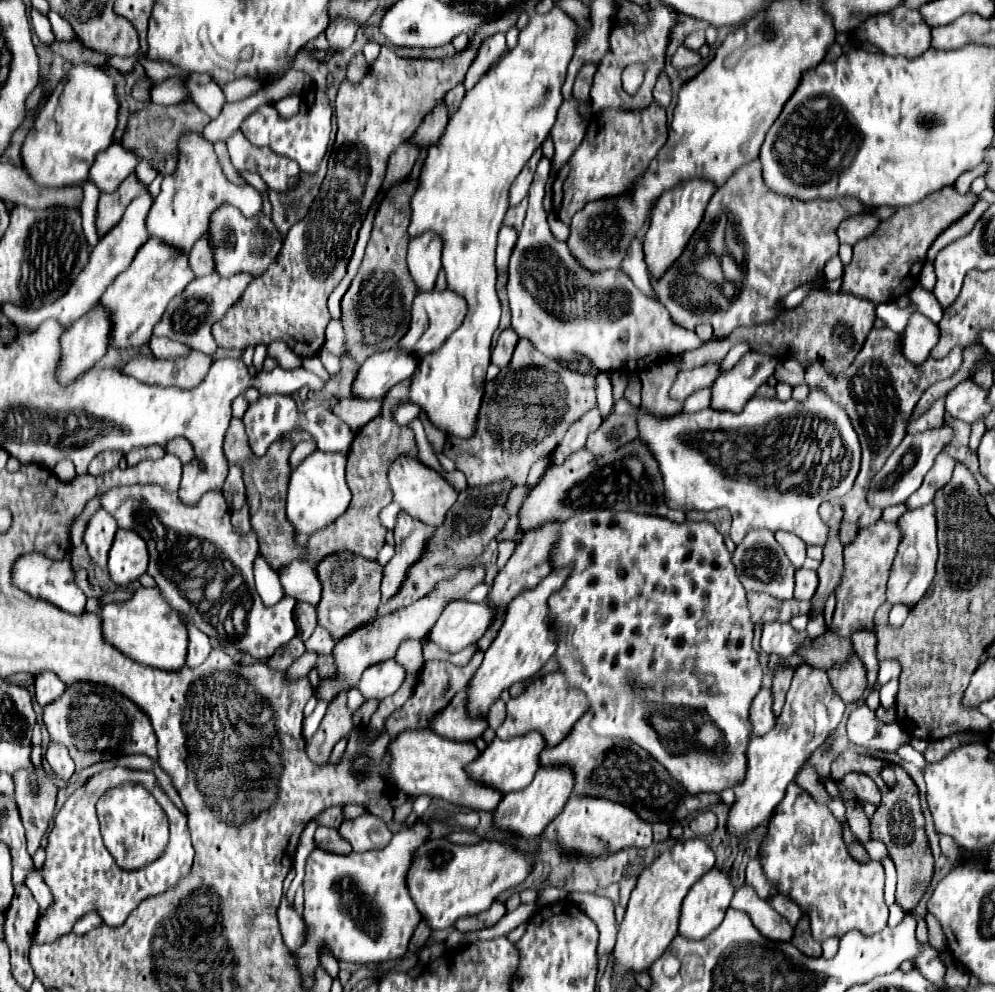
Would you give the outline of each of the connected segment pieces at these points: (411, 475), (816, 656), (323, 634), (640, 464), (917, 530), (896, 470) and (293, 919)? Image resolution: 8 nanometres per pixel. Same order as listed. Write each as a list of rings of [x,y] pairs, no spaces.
[[[396,460],[392,464],[390,484],[392,484],[392,492],[394,492],[394,502],[404,512],[408,512],[412,518],[422,520],[424,524],[430,524],[434,528],[444,524],[446,512],[454,506],[454,502],[458,498],[458,492],[450,484],[444,484],[444,480],[438,472],[434,472],[432,468],[428,468],[424,464],[416,464],[416,460]]]
[[[826,632],[824,636],[816,638],[816,652],[800,652],[800,656],[804,656],[812,666],[828,670],[834,668],[836,664],[844,664],[848,654],[852,654],[850,650],[852,648],[848,640],[842,640],[842,636]]]
[[[316,626],[314,634],[312,634],[304,644],[306,644],[306,650],[308,650],[308,652],[326,654],[326,656],[330,656],[332,650],[334,650],[334,646],[336,646],[336,642],[334,642],[334,638],[328,634],[328,630],[326,630],[326,628],[320,628],[320,626]]]
[[[640,438],[604,456],[596,456],[588,448],[580,448],[570,454],[564,464],[550,464],[542,482],[524,502],[518,524],[522,530],[528,530],[542,522],[568,520],[584,510],[630,510],[634,514],[660,516],[672,522],[682,522],[686,518],[686,512],[670,510],[666,506],[658,462]]]
[[[928,504],[918,510],[908,510],[898,520],[900,530],[904,532],[904,540],[898,546],[896,560],[890,568],[886,600],[888,604],[908,604],[910,608],[924,596],[928,586],[936,574],[936,560],[938,560],[938,546],[936,546],[936,516],[934,504]]]
[[[946,420],[940,424],[940,428],[930,428],[926,432],[918,432],[918,434],[906,434],[902,444],[886,460],[884,468],[880,472],[876,472],[876,476],[872,478],[870,492],[868,492],[868,504],[886,508],[886,506],[906,502],[920,488],[920,484],[922,484],[926,472],[932,468],[936,456],[952,442],[952,438],[954,438],[954,430],[950,428],[950,424]]]
[[[286,895],[282,896],[277,916],[284,943],[288,944],[290,950],[298,950],[306,934],[300,930],[300,916],[296,914],[294,906],[290,905]]]

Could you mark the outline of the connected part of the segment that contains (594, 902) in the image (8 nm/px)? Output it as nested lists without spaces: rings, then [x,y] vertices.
[[[572,892],[570,900],[578,908],[582,908],[592,918],[592,922],[598,926],[600,940],[598,940],[596,956],[600,960],[602,956],[612,952],[612,946],[616,944],[618,926],[616,926],[616,920],[614,920],[614,904],[606,896],[586,894],[586,892]]]

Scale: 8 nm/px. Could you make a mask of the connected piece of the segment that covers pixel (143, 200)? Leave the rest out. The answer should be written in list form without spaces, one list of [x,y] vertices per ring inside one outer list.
[[[142,194],[142,196],[132,200],[132,204],[124,212],[122,220],[106,236],[100,238],[100,242],[96,244],[96,248],[90,254],[88,264],[84,266],[84,272],[80,272],[80,276],[70,284],[68,292],[62,298],[58,298],[56,302],[46,304],[46,306],[42,306],[40,310],[34,310],[34,312],[24,312],[14,304],[4,304],[2,314],[10,322],[14,322],[18,326],[26,326],[30,330],[36,330],[46,318],[54,318],[64,326],[72,326],[80,316],[90,312],[94,308],[94,304],[98,304],[100,296],[106,292],[106,288],[112,284],[112,280],[130,266],[136,252],[150,240],[150,232],[146,228],[146,216],[148,216],[150,206],[152,206],[152,196],[150,194]]]

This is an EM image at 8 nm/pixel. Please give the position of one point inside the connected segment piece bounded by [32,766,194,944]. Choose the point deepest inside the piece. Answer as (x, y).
(75, 849)

